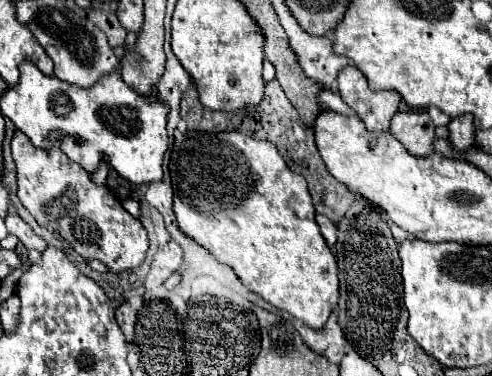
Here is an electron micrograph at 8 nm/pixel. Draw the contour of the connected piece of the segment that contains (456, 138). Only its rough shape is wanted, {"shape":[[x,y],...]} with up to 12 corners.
{"shape":[[456,116],[448,124],[448,140],[456,150],[474,144],[472,116]]}

